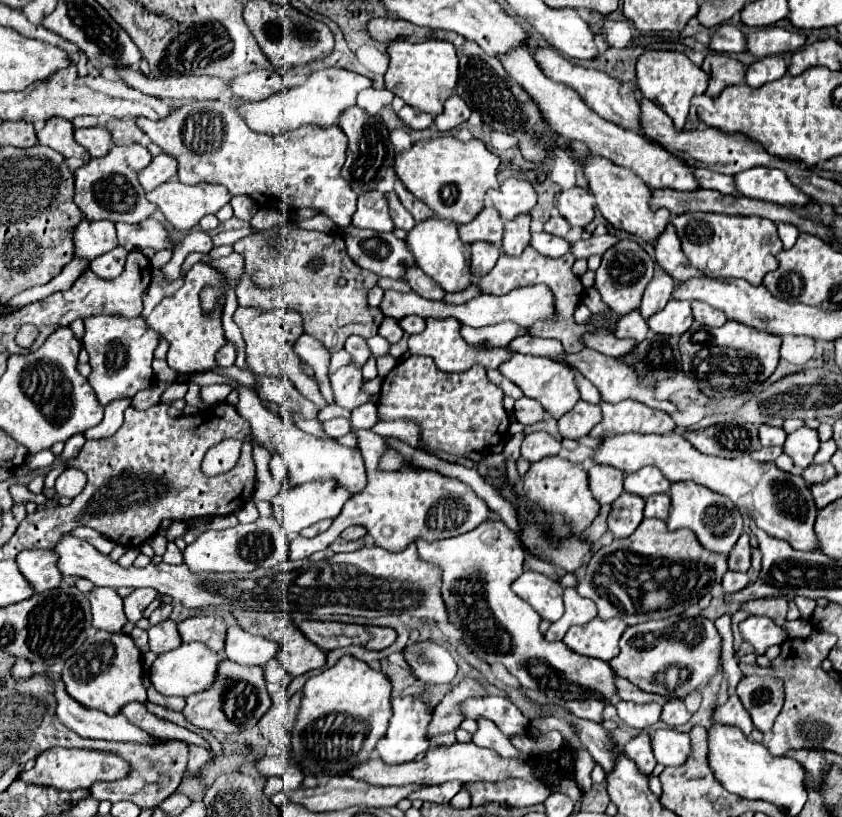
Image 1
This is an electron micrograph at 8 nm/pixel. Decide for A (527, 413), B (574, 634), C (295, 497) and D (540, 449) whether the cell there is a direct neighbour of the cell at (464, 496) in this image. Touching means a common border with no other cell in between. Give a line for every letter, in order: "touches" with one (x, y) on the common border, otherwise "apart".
A: apart
B: apart
C: touches (342, 507)
D: apart

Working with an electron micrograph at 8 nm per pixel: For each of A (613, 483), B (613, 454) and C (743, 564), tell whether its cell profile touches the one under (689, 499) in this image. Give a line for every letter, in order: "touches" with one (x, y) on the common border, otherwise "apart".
A: apart
B: touches (713, 491)
C: touches (735, 543)

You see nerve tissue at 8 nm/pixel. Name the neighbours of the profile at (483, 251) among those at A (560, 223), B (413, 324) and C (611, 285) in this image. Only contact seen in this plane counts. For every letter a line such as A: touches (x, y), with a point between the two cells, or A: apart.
A: apart
B: apart
C: apart

